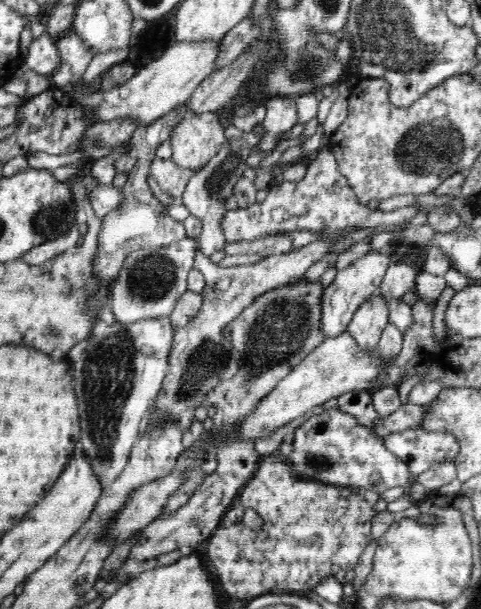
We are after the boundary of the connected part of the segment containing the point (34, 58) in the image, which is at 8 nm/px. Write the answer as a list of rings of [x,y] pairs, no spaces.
[[[45,32],[29,45],[23,62],[39,75],[52,75],[59,67],[60,61],[55,40]]]

